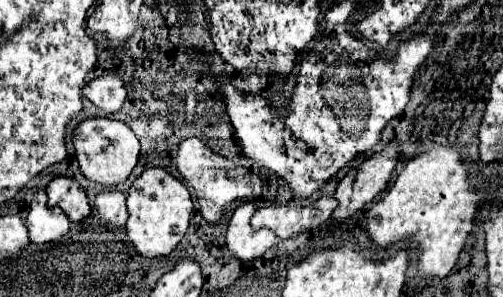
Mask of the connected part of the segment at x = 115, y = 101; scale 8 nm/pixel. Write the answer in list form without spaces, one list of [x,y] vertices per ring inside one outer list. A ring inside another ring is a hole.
[[[111,69],[101,73],[99,77],[93,77],[85,85],[83,95],[105,113],[115,113],[121,109],[123,101],[127,99],[127,89],[123,79],[117,75],[117,71]]]

